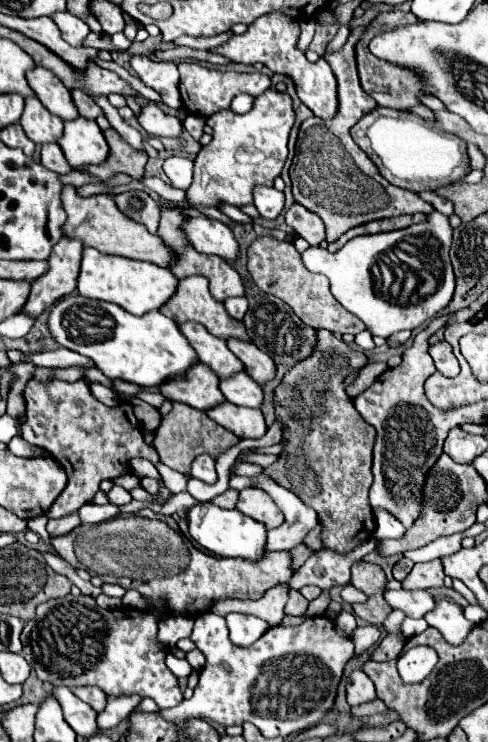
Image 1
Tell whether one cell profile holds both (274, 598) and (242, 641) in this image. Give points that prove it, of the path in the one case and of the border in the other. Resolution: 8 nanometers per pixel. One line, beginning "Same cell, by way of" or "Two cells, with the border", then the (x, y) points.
Two cells, with the border (224, 616), (234, 612), (254, 615), (266, 621), (270, 627)

